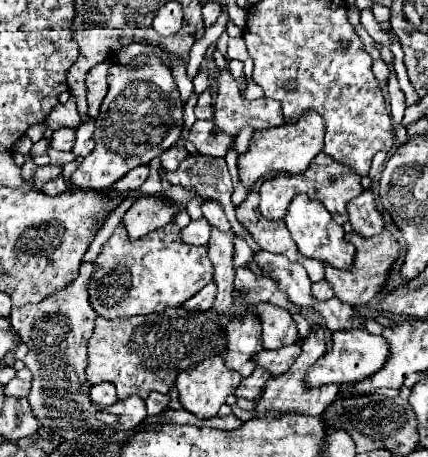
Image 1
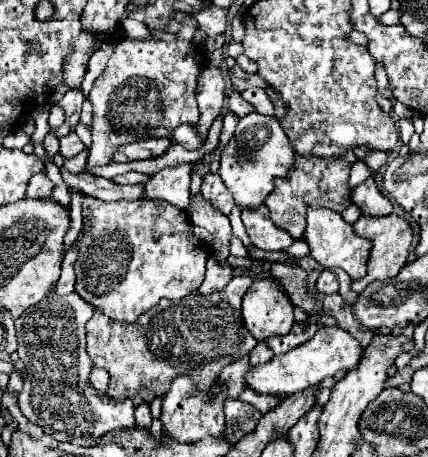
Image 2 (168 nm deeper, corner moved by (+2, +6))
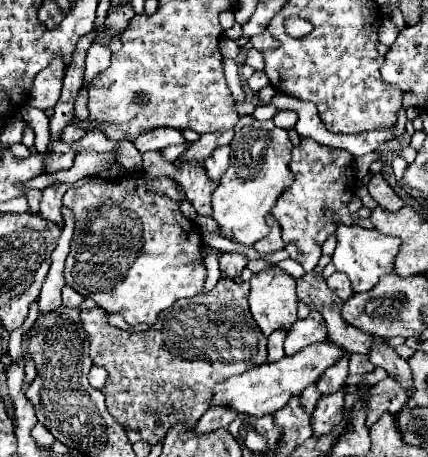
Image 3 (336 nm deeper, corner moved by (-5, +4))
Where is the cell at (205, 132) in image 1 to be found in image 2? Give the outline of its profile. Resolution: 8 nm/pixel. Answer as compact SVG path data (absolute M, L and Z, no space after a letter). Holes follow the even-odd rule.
M181 125L177 129L173 129L173 133L169 133L171 139L175 139L175 143L179 143L185 149L199 149L205 141L199 139L197 129L193 125Z

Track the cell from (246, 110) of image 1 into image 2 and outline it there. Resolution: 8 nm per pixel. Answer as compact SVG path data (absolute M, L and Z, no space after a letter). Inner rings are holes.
M250 88L241 93L241 96L249 104L253 105L259 113L273 115L273 105L267 97L267 93L261 88Z

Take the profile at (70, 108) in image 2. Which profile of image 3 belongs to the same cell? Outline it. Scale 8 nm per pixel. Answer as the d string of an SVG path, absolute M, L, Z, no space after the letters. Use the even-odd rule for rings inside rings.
M100 45L90 47L88 55L86 55L86 73L84 73L82 89L90 91L90 85L92 85L94 77L98 73L102 73L108 65L110 65L110 49L108 47L100 47Z

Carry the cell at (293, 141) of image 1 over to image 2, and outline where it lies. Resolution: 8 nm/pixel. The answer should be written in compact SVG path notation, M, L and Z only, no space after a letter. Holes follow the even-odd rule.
M255 111L239 119L233 137L221 153L219 175L223 177L223 183L227 191L233 195L237 207L257 209L273 191L273 181L281 175L287 175L289 167L293 165L293 159L295 151L291 147L291 141L283 133L279 121L275 117L261 115Z

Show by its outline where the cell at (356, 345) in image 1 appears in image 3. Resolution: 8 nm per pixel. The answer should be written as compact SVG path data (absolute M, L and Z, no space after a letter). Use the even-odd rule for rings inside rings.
M320 341L304 347L304 351L298 351L296 355L288 357L284 355L280 361L274 363L264 363L258 367L252 367L244 371L242 375L236 375L220 385L216 385L212 405L232 405L238 413L248 413L262 417L266 413L276 413L282 409L294 395L300 395L306 387L314 385L328 367L336 365L344 355L348 355L346 349L338 347L332 341Z

